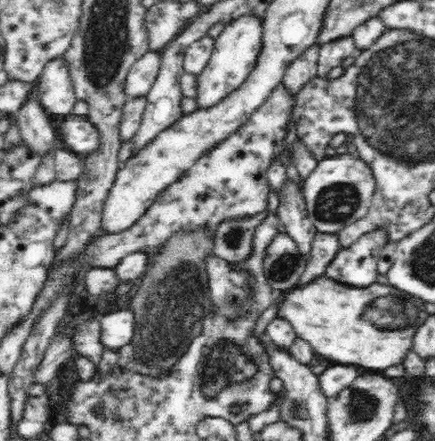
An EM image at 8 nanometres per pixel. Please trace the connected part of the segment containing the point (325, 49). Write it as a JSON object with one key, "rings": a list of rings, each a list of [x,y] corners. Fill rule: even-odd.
{"rings":[[[351,35],[321,43],[317,67],[318,77],[322,78],[322,75],[330,71],[330,68],[340,66],[343,59],[355,56],[358,51]]]}

